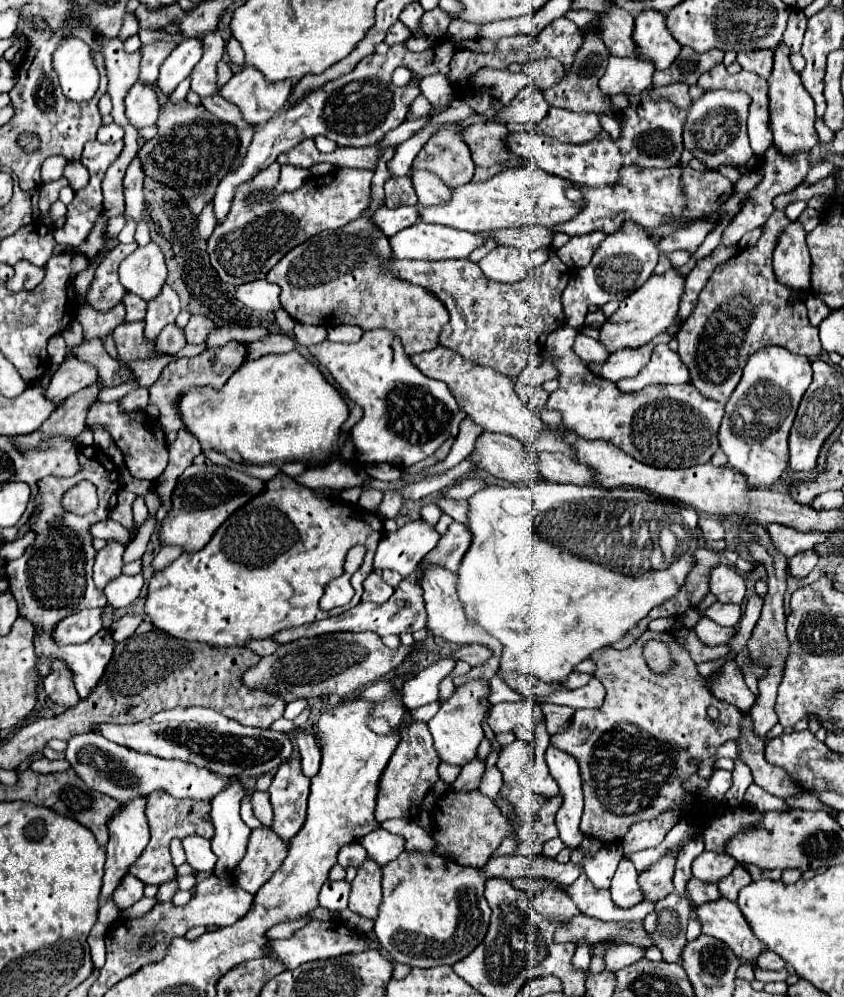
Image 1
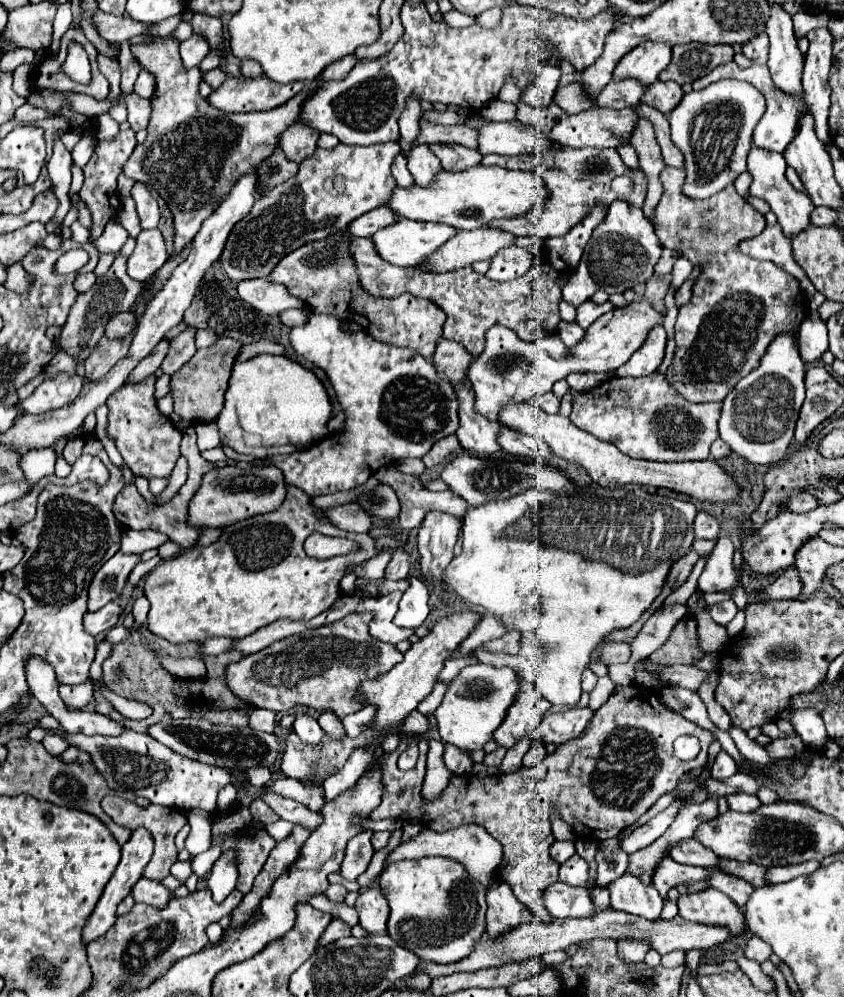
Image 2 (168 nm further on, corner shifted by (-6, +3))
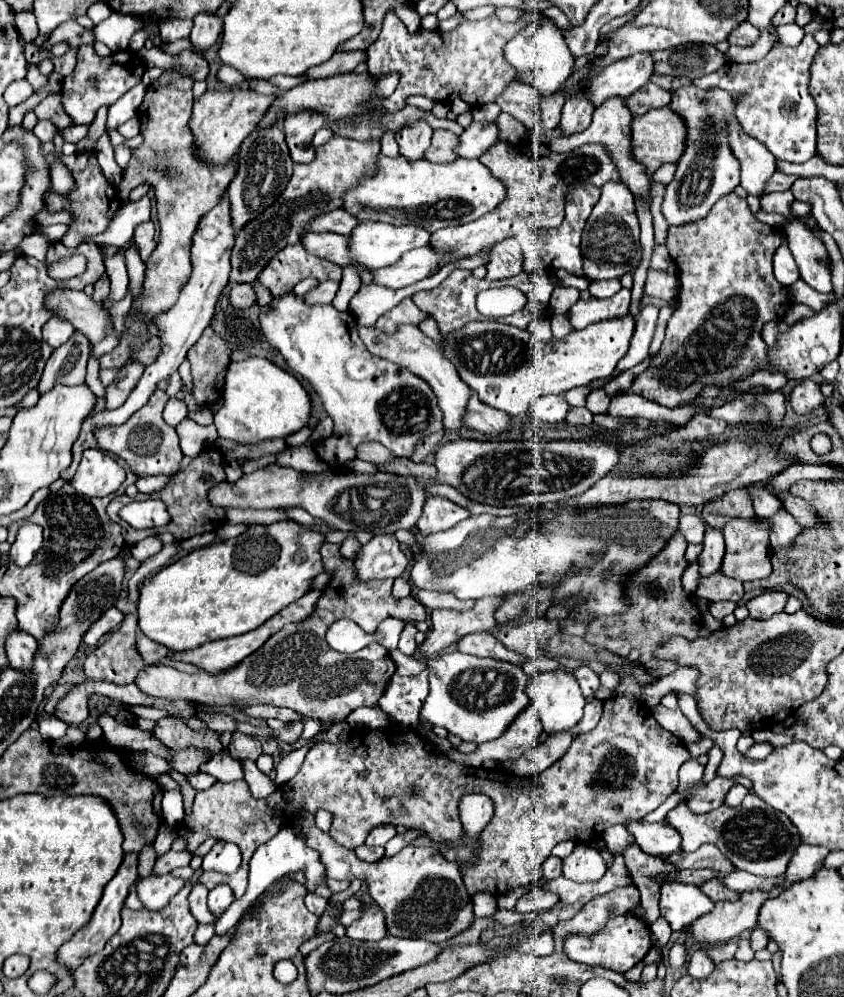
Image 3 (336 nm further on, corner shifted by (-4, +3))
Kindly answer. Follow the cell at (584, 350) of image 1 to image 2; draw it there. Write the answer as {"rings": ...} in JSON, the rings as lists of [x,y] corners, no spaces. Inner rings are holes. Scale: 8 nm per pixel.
{"rings":[[[561,320],[557,326],[557,334],[567,348],[573,348],[585,336],[585,330],[577,322],[563,322]]]}

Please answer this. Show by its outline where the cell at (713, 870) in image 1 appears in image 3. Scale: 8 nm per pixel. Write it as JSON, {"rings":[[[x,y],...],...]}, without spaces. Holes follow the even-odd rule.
{"rings":[[[633,820],[633,822],[625,822],[625,826],[635,836],[637,844],[641,846],[641,850],[647,852],[647,854],[667,856],[667,854],[683,852],[681,836],[669,824],[663,824],[663,822],[649,824],[649,822]]]}

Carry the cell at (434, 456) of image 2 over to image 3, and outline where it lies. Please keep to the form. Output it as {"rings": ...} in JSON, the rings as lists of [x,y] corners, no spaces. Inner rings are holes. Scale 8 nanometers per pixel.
{"rings":[[[443,432],[431,434],[429,438],[425,438],[425,442],[421,442],[421,446],[417,446],[417,450],[413,452],[411,460],[413,460],[413,462],[425,462],[425,458],[439,446],[441,440],[443,440]]]}

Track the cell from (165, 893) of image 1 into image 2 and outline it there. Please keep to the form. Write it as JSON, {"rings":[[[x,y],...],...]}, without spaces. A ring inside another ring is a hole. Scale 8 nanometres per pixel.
{"rings":[[[189,858],[187,862],[179,862],[179,860],[177,860],[177,862],[171,866],[171,874],[173,874],[175,878],[179,878],[181,882],[185,882],[185,880],[191,876],[191,872],[193,872],[193,870],[191,870],[191,858]]]}

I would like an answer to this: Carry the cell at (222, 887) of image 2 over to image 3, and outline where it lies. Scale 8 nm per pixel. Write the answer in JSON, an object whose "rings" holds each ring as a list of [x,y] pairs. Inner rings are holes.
{"rings":[[[217,884],[213,890],[209,890],[207,906],[209,906],[209,910],[211,910],[213,914],[221,916],[223,910],[225,910],[233,900],[235,900],[235,896],[233,896],[233,892],[229,890],[229,886],[225,886],[225,884]]]}

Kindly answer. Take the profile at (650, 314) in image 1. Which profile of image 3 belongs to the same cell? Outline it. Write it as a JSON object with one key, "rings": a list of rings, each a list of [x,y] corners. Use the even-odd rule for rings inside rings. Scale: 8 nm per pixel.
{"rings":[[[631,314],[599,320],[583,330],[573,330],[565,340],[537,342],[527,330],[501,324],[497,320],[471,322],[457,334],[443,336],[445,356],[457,366],[465,384],[491,408],[517,416],[529,408],[529,402],[545,394],[561,394],[569,388],[587,386],[591,380],[613,374],[617,362],[625,356],[635,330]]]}

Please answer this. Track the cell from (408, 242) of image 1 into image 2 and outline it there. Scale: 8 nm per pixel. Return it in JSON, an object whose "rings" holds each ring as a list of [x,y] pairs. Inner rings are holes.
{"rings":[[[399,218],[391,226],[385,226],[383,230],[377,230],[373,234],[373,244],[377,254],[395,264],[395,266],[415,266],[423,262],[431,252],[435,252],[441,244],[445,244],[449,238],[455,236],[455,228],[447,224],[431,224],[431,222],[411,222],[407,218]]]}

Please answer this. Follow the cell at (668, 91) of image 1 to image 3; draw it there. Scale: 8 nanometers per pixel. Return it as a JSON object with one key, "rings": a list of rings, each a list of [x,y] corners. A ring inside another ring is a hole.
{"rings":[[[649,82],[641,90],[637,90],[637,94],[627,98],[627,106],[633,114],[643,114],[651,108],[663,108],[669,102],[671,102],[671,92],[663,90],[661,86],[653,84],[653,82]]]}

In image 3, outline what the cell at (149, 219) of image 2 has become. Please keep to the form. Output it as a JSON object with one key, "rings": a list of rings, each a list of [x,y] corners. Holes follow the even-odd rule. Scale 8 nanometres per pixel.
{"rings":[[[147,196],[133,204],[125,204],[115,212],[113,220],[109,222],[109,226],[103,234],[87,238],[84,242],[95,244],[111,242],[113,246],[123,248],[133,238],[135,228],[143,222],[149,222],[149,214],[151,214],[151,202]]]}

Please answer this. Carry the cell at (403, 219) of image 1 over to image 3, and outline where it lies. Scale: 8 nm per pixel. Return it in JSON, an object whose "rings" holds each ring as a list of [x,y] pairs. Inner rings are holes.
{"rings":[[[333,210],[333,214],[325,214],[325,218],[315,218],[307,230],[313,232],[335,232],[335,234],[343,234],[343,236],[351,236],[353,226],[357,226],[359,220],[349,214],[347,210]]]}

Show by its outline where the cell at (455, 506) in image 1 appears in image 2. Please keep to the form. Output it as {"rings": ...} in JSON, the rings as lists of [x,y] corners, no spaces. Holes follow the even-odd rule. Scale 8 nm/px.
{"rings":[[[385,466],[383,470],[377,470],[373,474],[383,484],[389,484],[401,502],[401,516],[399,516],[399,526],[401,528],[417,528],[425,514],[431,510],[441,510],[449,512],[453,516],[463,516],[467,510],[467,502],[463,502],[461,496],[453,492],[431,492],[425,490],[419,476],[409,476],[401,474],[395,466]]]}

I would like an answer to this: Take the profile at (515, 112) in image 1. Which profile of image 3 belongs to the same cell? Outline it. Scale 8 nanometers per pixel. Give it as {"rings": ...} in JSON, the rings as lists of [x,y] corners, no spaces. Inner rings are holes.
{"rings":[[[541,20],[541,22],[529,24],[513,40],[509,40],[505,44],[503,52],[505,52],[505,58],[517,68],[517,74],[519,74],[517,78],[525,84],[531,84],[541,94],[549,94],[549,92],[559,90],[559,86],[571,76],[573,56],[571,56],[563,36],[561,36],[561,30],[551,20]],[[541,28],[543,28],[543,32],[539,32]]]}

